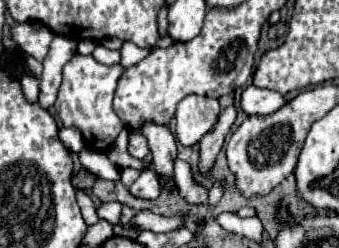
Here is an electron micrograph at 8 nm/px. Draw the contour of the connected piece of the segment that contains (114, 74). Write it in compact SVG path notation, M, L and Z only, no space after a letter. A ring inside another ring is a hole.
M78 53L64 65L64 79L58 91L58 99L56 99L58 115L64 127L80 129L84 143L96 151L106 151L124 127L124 123L112 109L114 91L124 71L126 69L120 63L102 65L92 55L78 55Z

